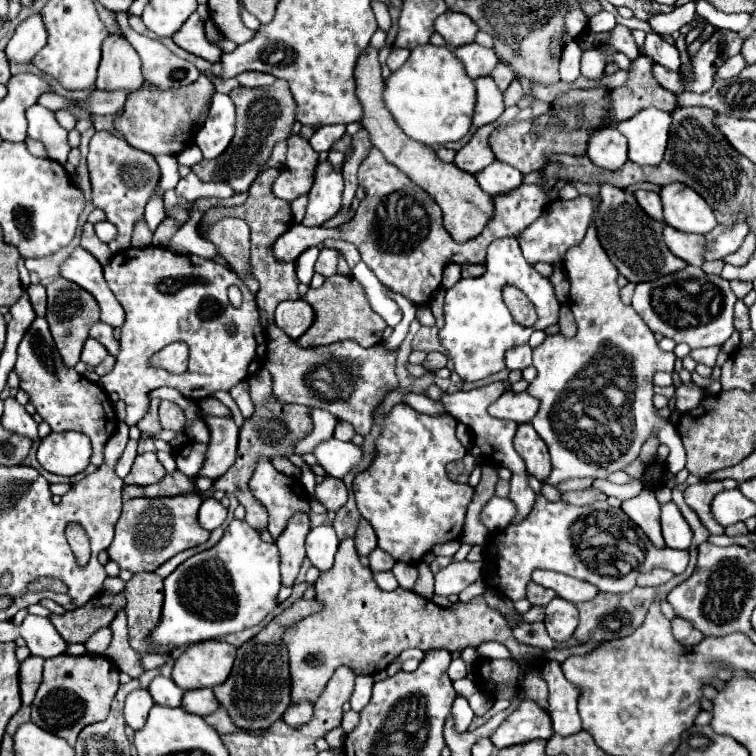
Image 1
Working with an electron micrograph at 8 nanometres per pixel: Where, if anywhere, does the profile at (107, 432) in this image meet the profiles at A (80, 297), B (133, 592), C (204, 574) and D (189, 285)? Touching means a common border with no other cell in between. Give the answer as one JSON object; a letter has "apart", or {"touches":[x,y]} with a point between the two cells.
{"A":{"touches":[55,344]},"B":"apart","C":"apart","D":{"touches":[103,388]}}

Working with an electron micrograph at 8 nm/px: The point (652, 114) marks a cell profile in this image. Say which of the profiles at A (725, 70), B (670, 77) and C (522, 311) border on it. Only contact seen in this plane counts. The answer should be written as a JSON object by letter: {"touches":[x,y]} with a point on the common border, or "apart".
{"A":"apart","B":"apart","C":"apart"}

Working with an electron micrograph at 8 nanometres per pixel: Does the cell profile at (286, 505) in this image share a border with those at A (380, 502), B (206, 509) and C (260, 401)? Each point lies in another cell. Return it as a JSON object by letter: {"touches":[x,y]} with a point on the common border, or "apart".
{"A":"apart","B":"apart","C":{"touches":[254,495]}}

